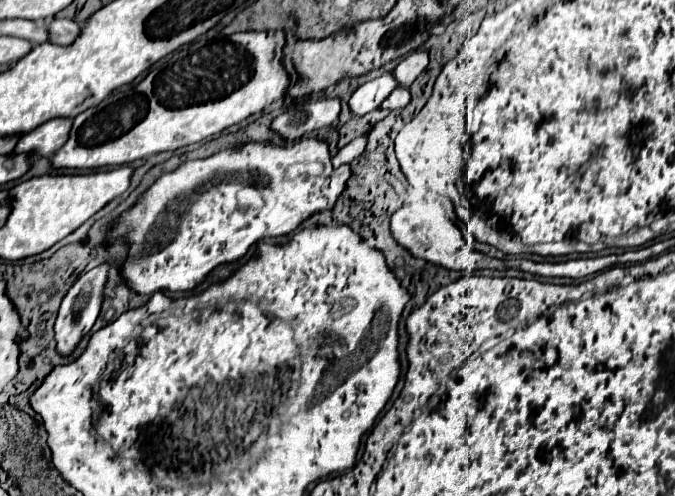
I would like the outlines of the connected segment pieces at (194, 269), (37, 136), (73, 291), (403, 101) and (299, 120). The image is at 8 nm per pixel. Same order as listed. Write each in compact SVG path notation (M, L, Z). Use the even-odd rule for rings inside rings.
M302 138L290 146L270 146L270 144L244 144L238 148L228 148L214 156L202 160L188 160L174 172L158 178L150 190L146 190L134 208L124 212L112 226L110 236L126 236L130 242L128 260L124 264L124 278L132 284L134 292L154 294L158 290L192 290L204 280L204 276L218 264L238 260L248 252L248 248L262 240L294 230L304 218L314 212L330 210L350 178L350 166L340 166L338 170L330 164L328 144L322 140ZM304 163L306 168L298 178L284 180L284 170L292 164ZM320 163L323 173L320 176L307 174L307 165ZM256 190L260 202L240 202L238 192Z
M52 118L42 126L24 134L14 152L16 154L38 152L42 156L52 156L66 144L70 136L70 128L72 128L72 118Z
M104 262L92 270L88 270L84 276L80 276L72 288L68 290L68 294L64 296L62 300L62 306L58 310L58 318L56 318L56 324L54 324L54 340L58 344L58 352L62 354L70 354L78 340L92 328L92 324L96 322L98 314L100 314L100 308L102 308L102 302L104 302L104 286L106 286L106 280L108 280L108 270L110 270L110 262Z
M396 88L384 102L380 108L388 108L388 110L398 110L404 108L410 102L410 92L406 88Z
M324 98L316 102L304 102L298 108L290 108L290 112L284 112L272 120L272 130L292 142L302 138L304 134L310 134L314 130L332 126L334 120L338 120L340 114L340 100L338 98Z

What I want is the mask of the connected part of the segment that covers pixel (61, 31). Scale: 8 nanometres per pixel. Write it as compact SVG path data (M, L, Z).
M54 18L48 24L48 34L50 34L52 44L70 44L78 36L78 32L80 32L80 26L74 20Z

